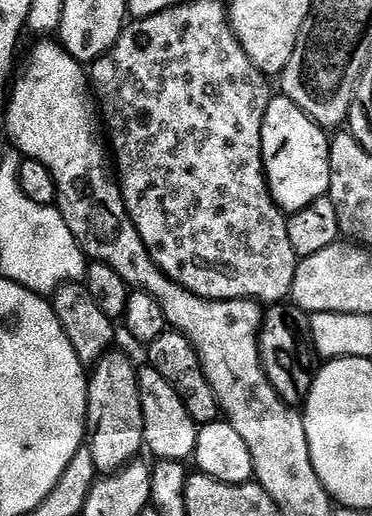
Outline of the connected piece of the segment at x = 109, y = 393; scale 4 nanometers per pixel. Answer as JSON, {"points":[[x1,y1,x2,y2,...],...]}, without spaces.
{"points":[[109,351,105,353,104,357,100,361,97,361,94,368,91,370,88,378,88,423,86,426,86,441,87,449,94,455,94,463,96,464,96,472,100,475,107,475,115,473,117,469,124,468,129,461,133,460,137,456,136,453,139,449,145,448,144,443,144,424,142,423,142,403,140,402,140,379,138,376,137,366,132,366,132,361,124,353,116,353,117,351]]}

